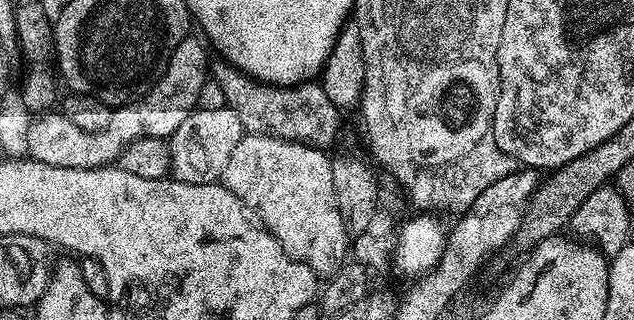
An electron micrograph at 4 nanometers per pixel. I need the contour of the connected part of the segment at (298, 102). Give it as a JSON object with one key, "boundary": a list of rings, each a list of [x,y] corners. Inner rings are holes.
{"boundary":[[[219,58],[210,65],[210,75],[221,86],[227,99],[226,107],[231,108],[241,118],[244,129],[256,136],[277,136],[283,140],[311,144],[328,149],[337,138],[341,126],[341,110],[329,101],[329,96],[320,83],[303,81],[297,85],[270,85],[262,80],[252,80],[240,68],[233,67]]]}

